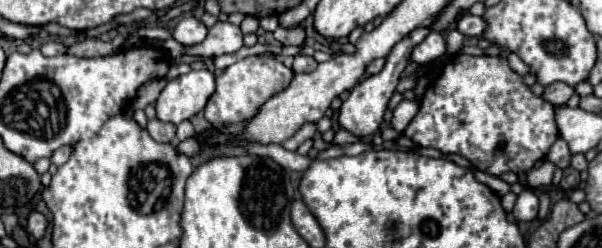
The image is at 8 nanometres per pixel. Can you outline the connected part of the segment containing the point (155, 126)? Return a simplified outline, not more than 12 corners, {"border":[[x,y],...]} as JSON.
{"border":[[152,119],[146,125],[152,139],[170,143],[176,135],[174,123]]}

